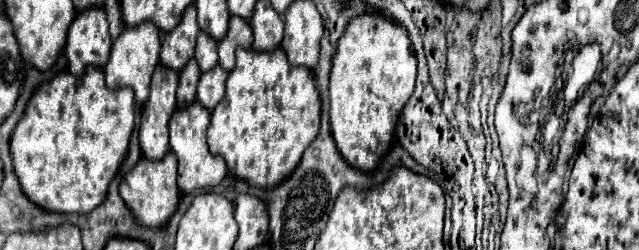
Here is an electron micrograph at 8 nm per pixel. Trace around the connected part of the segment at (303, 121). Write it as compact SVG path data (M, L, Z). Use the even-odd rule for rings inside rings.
M282 47L262 53L254 49L236 51L236 67L228 75L226 95L212 111L212 121L208 127L210 151L214 155L222 155L226 159L228 169L236 177L244 179L252 187L268 189L280 185L296 169L306 147L318 135L318 129L320 129L320 97L310 69L290 67Z

